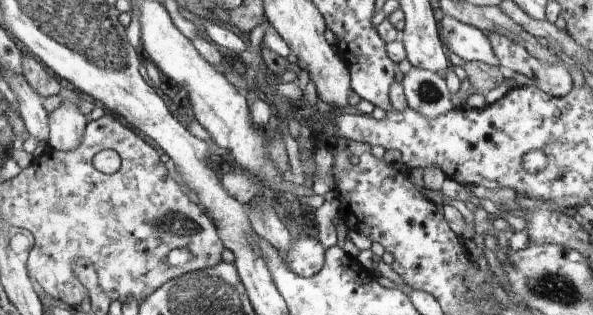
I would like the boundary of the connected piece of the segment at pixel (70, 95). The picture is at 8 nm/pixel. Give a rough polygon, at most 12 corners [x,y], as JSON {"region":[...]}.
{"region":[[66,88],[48,114],[48,146],[68,152],[80,146],[88,123],[80,96]]}

